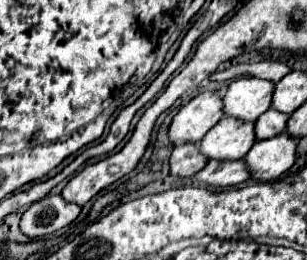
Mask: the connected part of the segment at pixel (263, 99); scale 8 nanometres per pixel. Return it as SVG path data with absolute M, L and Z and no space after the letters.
M242 77L230 83L224 95L224 113L242 121L256 121L270 109L274 83L258 77Z

